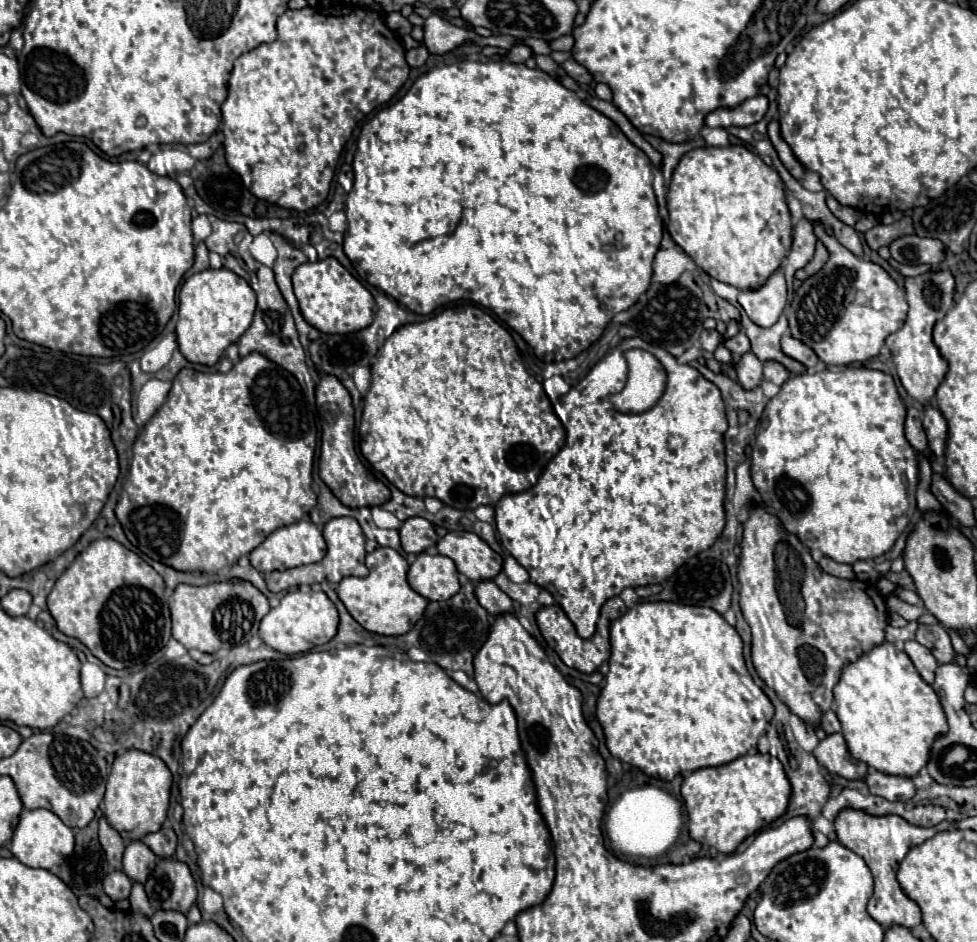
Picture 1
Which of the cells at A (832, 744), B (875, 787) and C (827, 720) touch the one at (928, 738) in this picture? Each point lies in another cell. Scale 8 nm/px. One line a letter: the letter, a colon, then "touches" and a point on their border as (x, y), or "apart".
A: touches (852, 755)
B: touches (890, 774)
C: touches (838, 719)

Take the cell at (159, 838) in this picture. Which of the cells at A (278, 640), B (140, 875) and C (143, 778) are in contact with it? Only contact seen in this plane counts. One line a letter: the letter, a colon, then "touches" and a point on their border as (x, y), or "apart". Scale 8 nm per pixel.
A: apart
B: touches (149, 848)
C: touches (152, 832)

